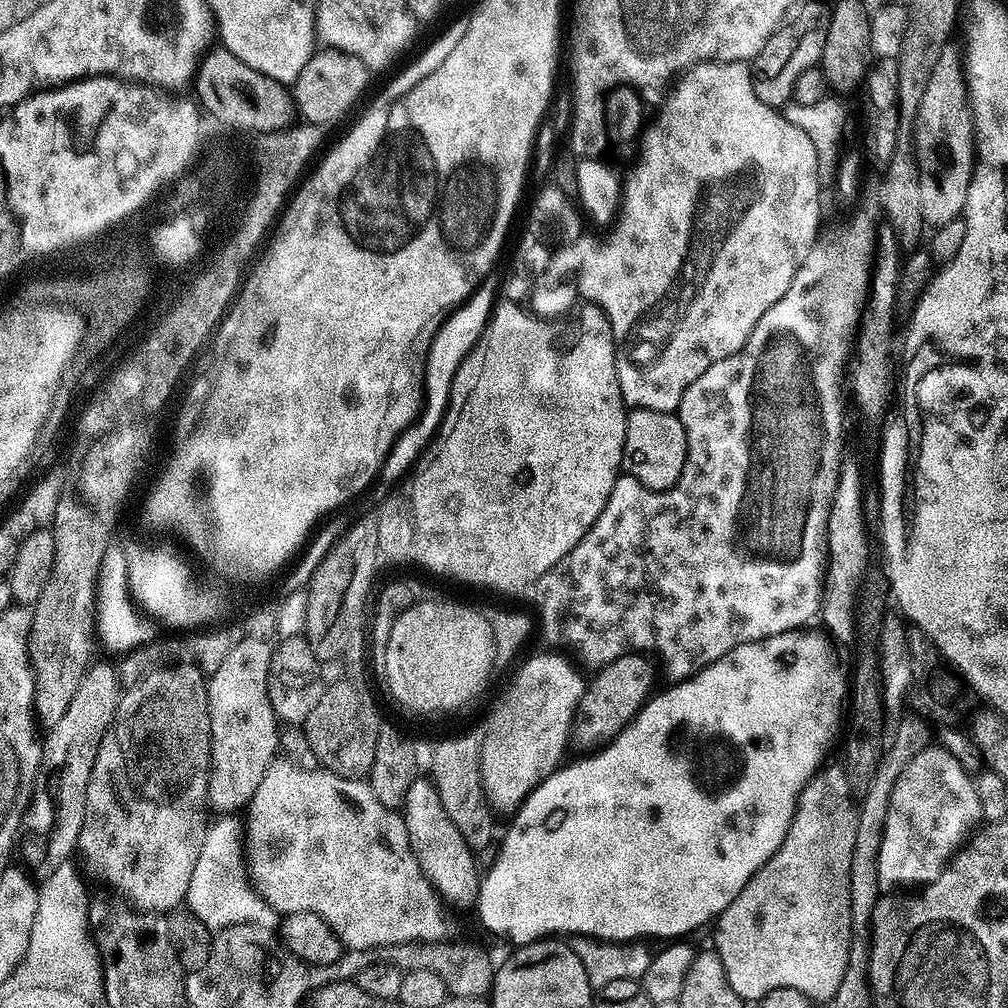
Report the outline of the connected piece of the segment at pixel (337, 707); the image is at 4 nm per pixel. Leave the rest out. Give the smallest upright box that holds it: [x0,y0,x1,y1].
[302,683,382,780]

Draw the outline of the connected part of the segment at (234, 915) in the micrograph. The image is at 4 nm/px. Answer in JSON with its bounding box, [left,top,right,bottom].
[186,814,270,930]

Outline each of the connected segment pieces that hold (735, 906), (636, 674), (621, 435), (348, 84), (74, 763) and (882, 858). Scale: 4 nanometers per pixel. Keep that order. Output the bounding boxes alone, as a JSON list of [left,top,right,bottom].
[[714,767,856,1002],[570,654,652,750],[410,299,629,592],[290,47,370,126],[18,663,122,872],[878,746,982,890]]

